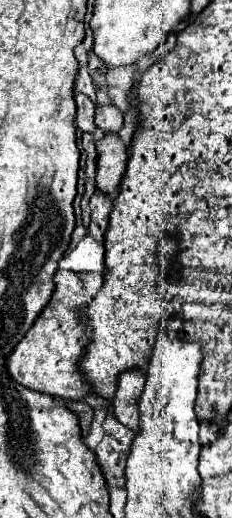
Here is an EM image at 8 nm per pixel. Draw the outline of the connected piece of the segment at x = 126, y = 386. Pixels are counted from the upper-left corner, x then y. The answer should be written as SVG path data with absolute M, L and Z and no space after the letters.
M138 370L124 372L118 378L114 414L118 422L128 426L132 432L138 430L138 394L142 394L144 384L146 384L146 376Z

